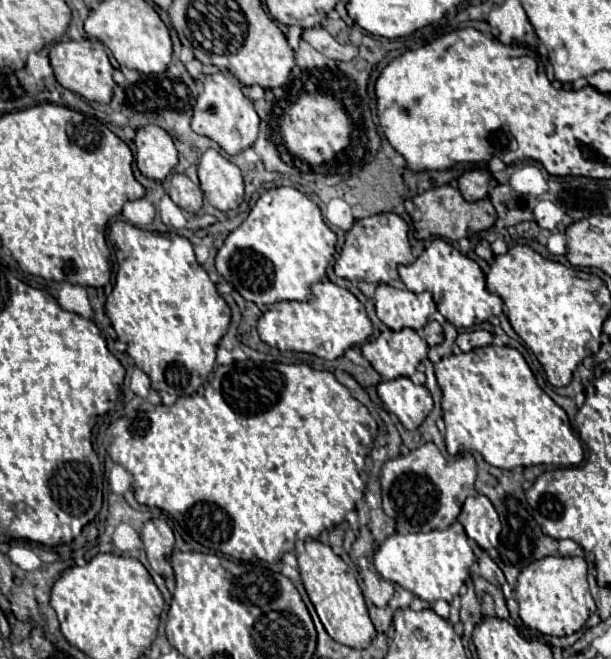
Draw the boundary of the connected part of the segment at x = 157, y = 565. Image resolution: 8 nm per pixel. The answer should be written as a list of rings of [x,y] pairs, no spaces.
[[[165,520],[145,522],[141,530],[141,540],[145,544],[145,552],[151,568],[163,578],[171,578],[173,568],[169,564],[169,556],[175,544],[175,536],[173,536],[173,530],[167,526],[167,522]]]

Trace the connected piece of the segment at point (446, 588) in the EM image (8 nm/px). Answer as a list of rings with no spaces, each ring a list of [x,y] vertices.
[[[459,522],[451,524],[447,530],[431,530],[427,534],[393,534],[379,544],[373,556],[375,570],[385,580],[399,584],[401,588],[413,592],[415,596],[427,602],[451,602],[465,586],[473,562],[475,554]]]

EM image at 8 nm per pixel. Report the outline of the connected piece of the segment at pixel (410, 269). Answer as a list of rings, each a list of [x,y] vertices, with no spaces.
[[[441,238],[433,240],[413,264],[399,266],[399,276],[411,292],[429,290],[437,302],[439,312],[455,328],[471,328],[485,322],[489,316],[499,316],[503,312],[503,300],[485,288],[485,276],[479,264]]]

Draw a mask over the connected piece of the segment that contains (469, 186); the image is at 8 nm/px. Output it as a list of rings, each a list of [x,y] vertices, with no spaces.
[[[471,170],[471,172],[465,172],[457,180],[457,184],[459,184],[463,198],[467,198],[467,202],[477,202],[489,194],[493,176],[489,170]]]

